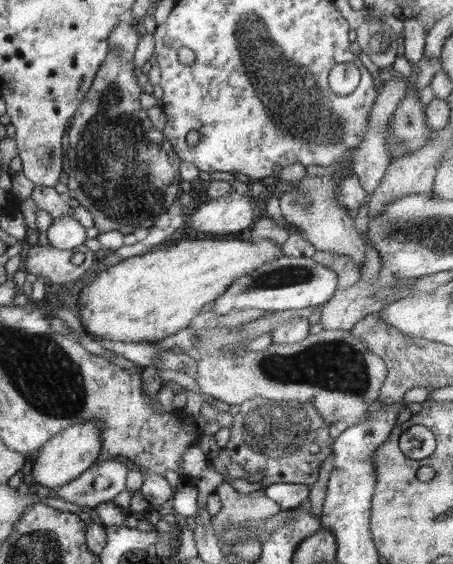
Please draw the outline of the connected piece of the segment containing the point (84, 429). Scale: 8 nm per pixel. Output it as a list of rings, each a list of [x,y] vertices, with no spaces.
[[[96,420],[67,427],[49,440],[39,451],[32,465],[32,477],[36,486],[51,491],[58,486],[65,486],[88,470],[101,457],[104,449],[102,424]]]

